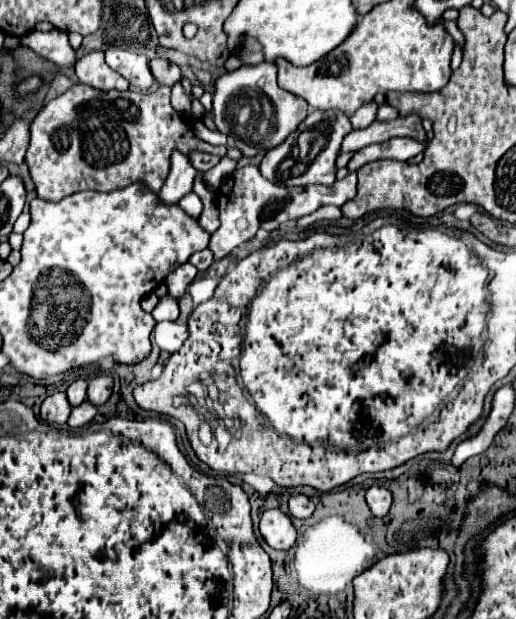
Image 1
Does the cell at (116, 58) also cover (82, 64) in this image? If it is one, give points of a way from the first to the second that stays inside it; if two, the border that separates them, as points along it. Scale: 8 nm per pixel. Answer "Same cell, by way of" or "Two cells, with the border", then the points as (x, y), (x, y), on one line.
Two cells, with the border (105, 52), (107, 65), (123, 77), (126, 77), (131, 88)

